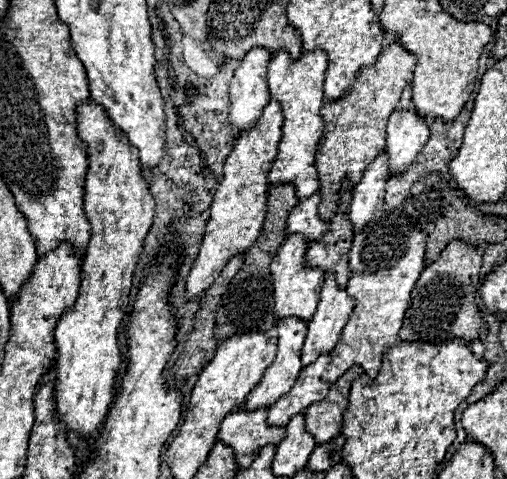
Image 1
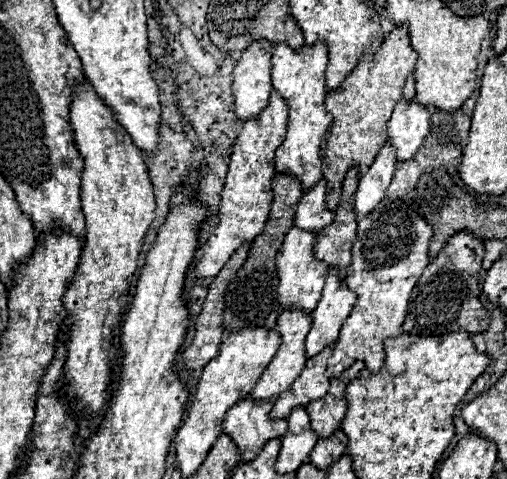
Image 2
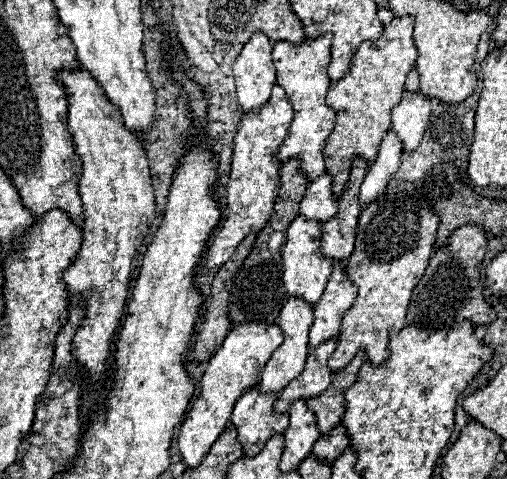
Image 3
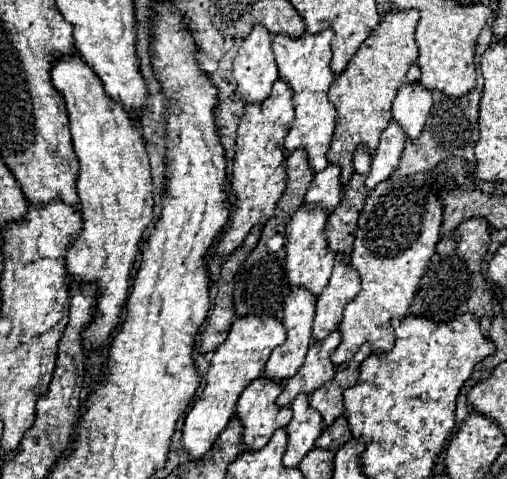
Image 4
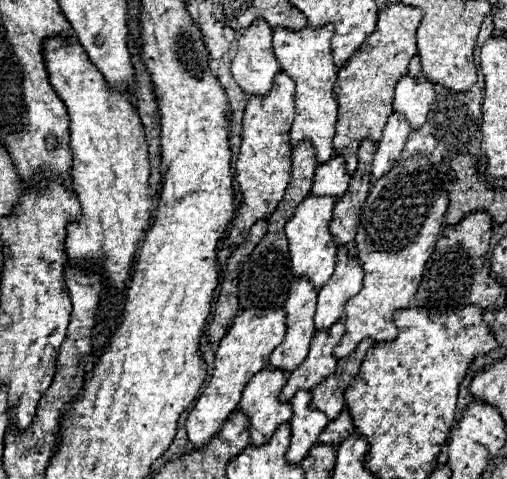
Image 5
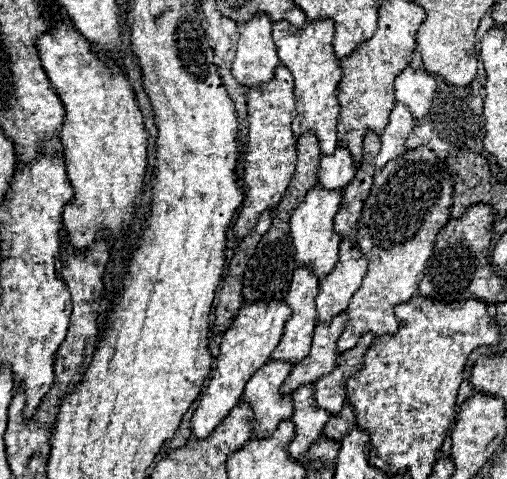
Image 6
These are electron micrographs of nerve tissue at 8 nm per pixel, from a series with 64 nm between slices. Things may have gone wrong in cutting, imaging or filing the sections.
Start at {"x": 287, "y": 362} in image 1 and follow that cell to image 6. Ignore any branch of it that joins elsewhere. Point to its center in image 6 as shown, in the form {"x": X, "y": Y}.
{"x": 297, "y": 342}

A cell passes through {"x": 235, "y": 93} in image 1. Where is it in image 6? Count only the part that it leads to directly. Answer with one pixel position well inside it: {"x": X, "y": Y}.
{"x": 256, "y": 60}

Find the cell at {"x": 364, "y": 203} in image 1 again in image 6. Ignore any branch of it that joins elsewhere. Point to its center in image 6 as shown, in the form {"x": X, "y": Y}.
{"x": 401, "y": 122}

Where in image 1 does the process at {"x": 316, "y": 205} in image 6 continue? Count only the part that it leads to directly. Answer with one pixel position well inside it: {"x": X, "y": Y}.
{"x": 297, "y": 287}

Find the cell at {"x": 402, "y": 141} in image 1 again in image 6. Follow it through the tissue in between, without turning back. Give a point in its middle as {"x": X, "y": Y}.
{"x": 415, "y": 87}

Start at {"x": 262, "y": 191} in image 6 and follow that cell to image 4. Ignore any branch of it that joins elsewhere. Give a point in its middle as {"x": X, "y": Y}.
{"x": 259, "y": 176}

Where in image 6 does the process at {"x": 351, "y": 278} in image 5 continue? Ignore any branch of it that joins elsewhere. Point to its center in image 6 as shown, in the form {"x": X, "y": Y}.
{"x": 336, "y": 289}

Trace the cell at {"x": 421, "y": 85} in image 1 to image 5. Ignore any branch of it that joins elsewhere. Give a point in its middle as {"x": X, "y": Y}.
{"x": 446, "y": 39}

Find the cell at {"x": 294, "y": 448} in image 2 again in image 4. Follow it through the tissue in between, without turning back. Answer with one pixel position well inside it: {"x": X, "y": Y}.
{"x": 307, "y": 425}

